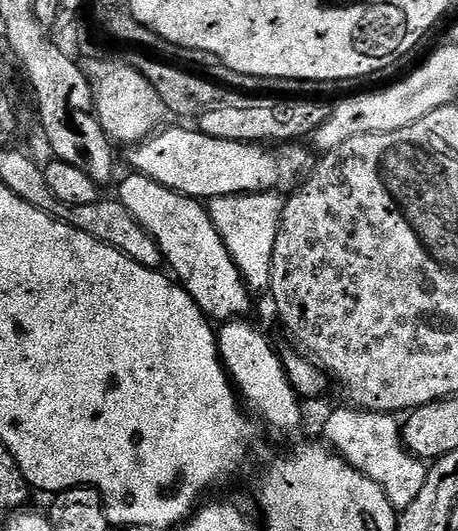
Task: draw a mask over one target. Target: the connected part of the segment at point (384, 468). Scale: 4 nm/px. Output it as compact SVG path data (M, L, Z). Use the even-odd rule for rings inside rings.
M341 405L338 411L331 412L325 419L325 439L324 442L342 459L383 489L394 511L405 511L423 490L429 467L426 460L417 459L405 447L405 442L401 440L401 423L396 414Z

